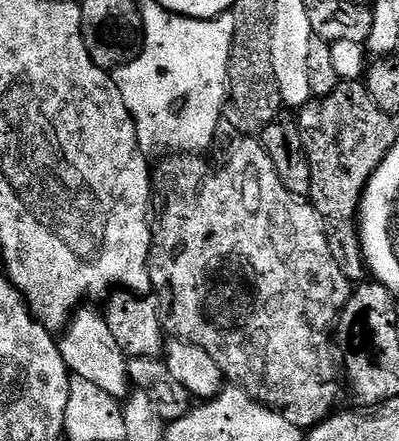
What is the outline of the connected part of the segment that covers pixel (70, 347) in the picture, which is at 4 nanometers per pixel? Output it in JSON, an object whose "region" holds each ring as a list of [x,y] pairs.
{"region":[[[82,306],[75,311],[70,323],[61,333],[58,340],[60,354],[74,376],[86,378],[88,382],[100,386],[104,394],[115,398],[125,397],[125,392],[132,388],[127,368],[128,357],[120,350],[120,346],[116,346],[116,338],[112,338],[112,330],[108,330],[105,315],[86,307],[90,306]]]}

